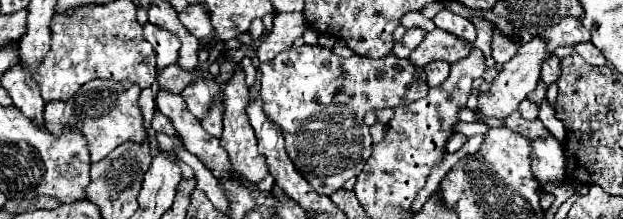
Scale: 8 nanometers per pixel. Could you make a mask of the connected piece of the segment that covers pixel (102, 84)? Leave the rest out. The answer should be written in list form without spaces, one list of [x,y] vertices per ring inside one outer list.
[[[93,79],[85,83],[71,99],[67,101],[49,101],[45,105],[45,125],[49,131],[61,133],[65,125],[73,125],[81,129],[89,143],[91,161],[101,161],[109,155],[117,145],[125,141],[141,143],[147,139],[147,129],[143,125],[141,107],[137,103],[141,89],[137,85],[125,89],[119,81],[111,79]]]

